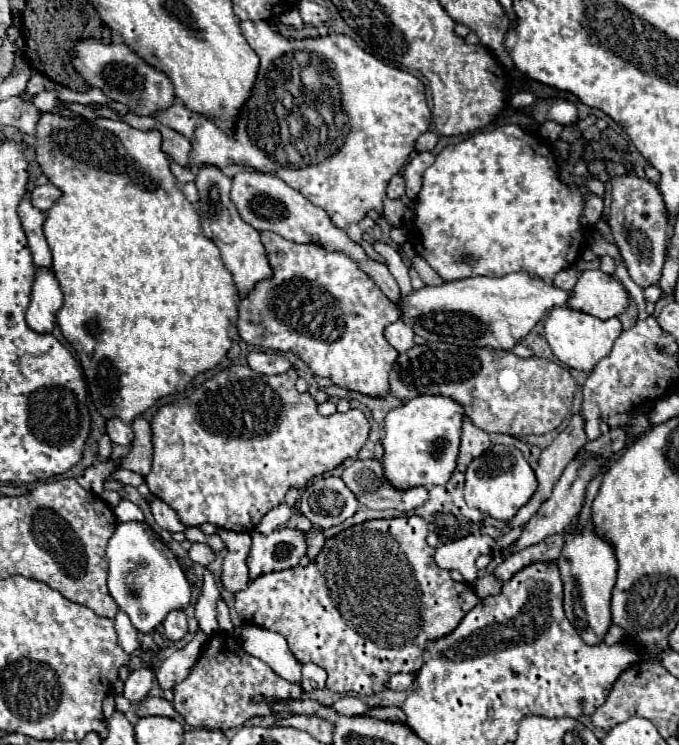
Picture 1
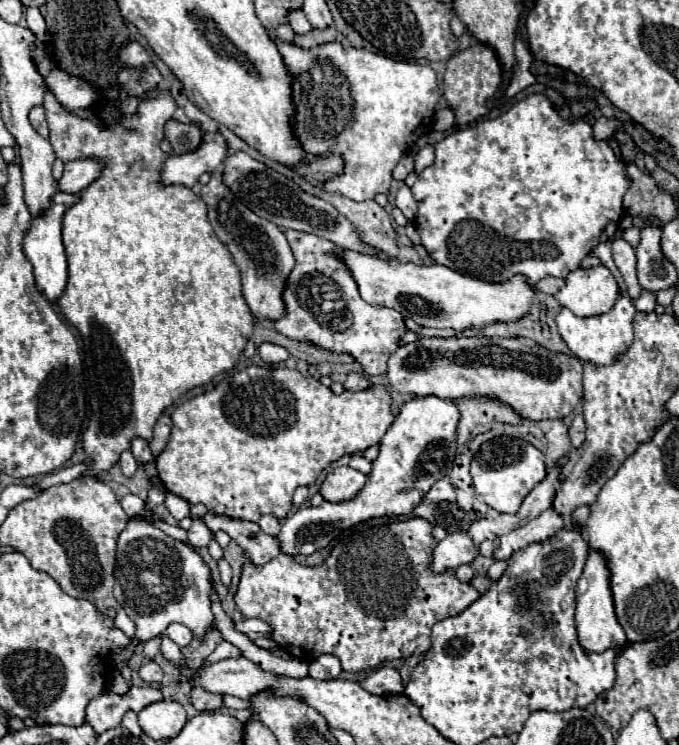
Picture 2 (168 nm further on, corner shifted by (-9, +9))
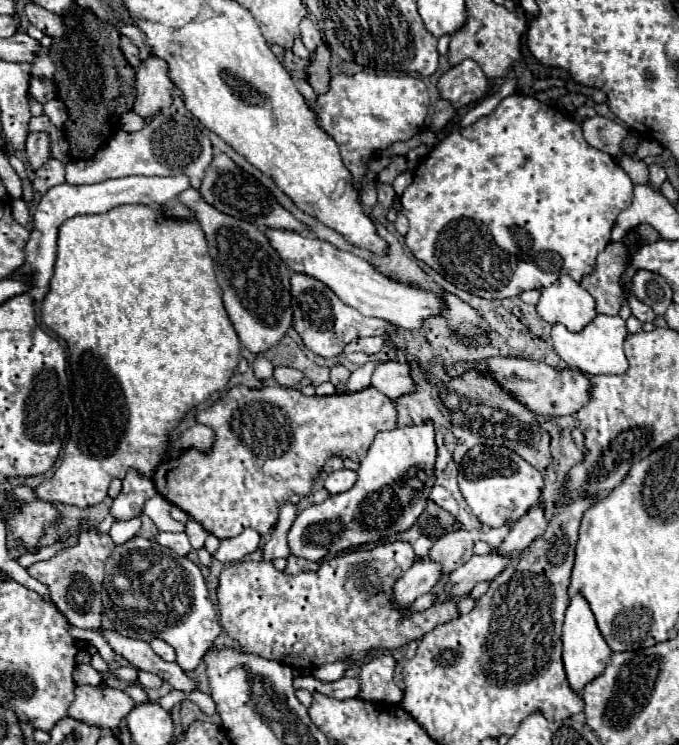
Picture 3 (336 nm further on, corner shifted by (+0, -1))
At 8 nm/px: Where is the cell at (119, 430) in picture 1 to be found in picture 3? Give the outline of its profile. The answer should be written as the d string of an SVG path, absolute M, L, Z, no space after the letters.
M129 470L123 478L123 490L111 506L111 514L117 520L129 520L143 512L143 504L157 494L155 484L137 470Z

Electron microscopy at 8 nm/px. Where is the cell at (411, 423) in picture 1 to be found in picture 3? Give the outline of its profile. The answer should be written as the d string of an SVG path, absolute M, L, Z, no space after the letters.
M425 420L419 426L397 426L379 432L367 456L361 460L355 486L297 514L287 534L291 556L319 562L329 552L377 542L411 528L425 510L429 492L435 484L435 460L437 444L433 422Z

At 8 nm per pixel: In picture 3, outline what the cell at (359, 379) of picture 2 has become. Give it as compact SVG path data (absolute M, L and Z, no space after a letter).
M337 364L337 366L333 366L331 368L331 382L337 386L337 384L345 384L347 382L347 378L349 378L349 370L345 368L345 366L341 366L341 364Z

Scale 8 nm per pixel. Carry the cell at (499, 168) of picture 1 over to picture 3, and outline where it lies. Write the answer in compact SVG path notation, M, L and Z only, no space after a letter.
M513 94L513 96L503 98L501 104L493 110L493 114L489 114L487 118L483 116L469 128L457 130L457 132L449 134L443 142L435 144L435 148L429 152L429 156L421 160L421 164L415 170L415 178L413 178L411 186L401 196L403 214L409 220L409 232L405 234L405 244L409 246L409 250L413 252L413 256L417 260L431 266L435 272L439 272L445 280L449 280L457 288L467 290L467 292L487 298L487 300L511 298L511 296L519 296L525 290L547 288L561 274L569 274L573 280L579 282L583 274L593 270L597 254L601 250L605 250L605 246L611 240L611 228L613 228L619 212L631 204L631 198L633 198L631 178L625 174L625 170L621 166L615 164L615 160L609 154L605 154L593 146L587 146L581 126L577 122L565 118L561 112L557 112L553 108L547 108L545 104L541 104L539 100L535 100L531 96Z

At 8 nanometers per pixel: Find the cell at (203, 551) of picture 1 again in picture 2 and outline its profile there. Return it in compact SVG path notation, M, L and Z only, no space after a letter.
M194 518L192 526L188 528L188 540L186 540L192 548L202 548L210 542L210 530L204 524L202 518Z

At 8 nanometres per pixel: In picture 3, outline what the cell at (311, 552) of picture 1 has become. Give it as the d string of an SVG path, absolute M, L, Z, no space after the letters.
M289 556L287 558L287 568L285 572L287 574L299 574L303 570L317 570L319 564L317 562L309 562L309 560L303 560L303 558L295 558L295 556Z

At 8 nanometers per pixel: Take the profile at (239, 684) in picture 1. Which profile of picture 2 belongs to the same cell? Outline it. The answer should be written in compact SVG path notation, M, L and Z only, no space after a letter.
M194 688L194 690L192 690L192 704L194 704L194 708L200 710L200 712L216 710L216 708L222 708L222 696L220 696L220 694L202 692L202 688Z

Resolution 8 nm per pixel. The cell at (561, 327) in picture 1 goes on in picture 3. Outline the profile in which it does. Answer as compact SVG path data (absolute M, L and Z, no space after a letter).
M595 316L581 332L573 334L563 324L553 324L551 340L561 356L563 362L567 362L569 368L577 368L589 376L593 374L623 374L627 370L627 358L623 354L623 342L627 336L625 320L621 316Z

